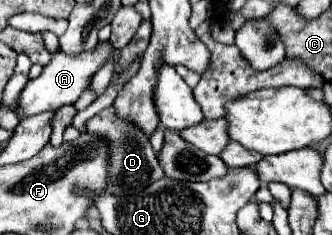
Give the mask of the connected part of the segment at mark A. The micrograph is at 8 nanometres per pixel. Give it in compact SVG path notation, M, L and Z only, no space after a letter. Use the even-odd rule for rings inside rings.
M108 42L98 44L94 52L82 52L80 56L66 56L66 54L56 54L52 58L52 62L48 66L44 66L42 74L34 80L28 80L28 84L24 86L24 90L20 92L20 98L16 102L16 116L20 118L28 118L28 116L36 116L40 112L50 112L56 108L62 108L64 104L72 104L76 102L82 92L90 86L90 78L102 68L102 64L108 60L112 52L112 46Z

